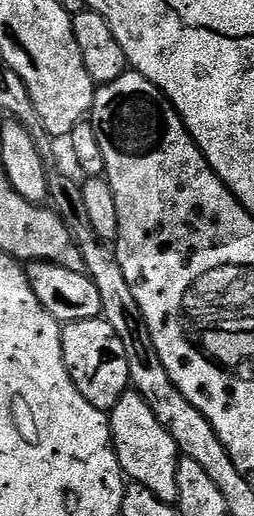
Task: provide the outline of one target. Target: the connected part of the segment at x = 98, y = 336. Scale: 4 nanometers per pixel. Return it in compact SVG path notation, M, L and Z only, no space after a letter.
M101 317L65 323L60 336L64 364L78 393L82 393L82 397L86 397L94 409L111 413L132 382L130 361L126 361L126 349L118 333L114 333L114 328Z

